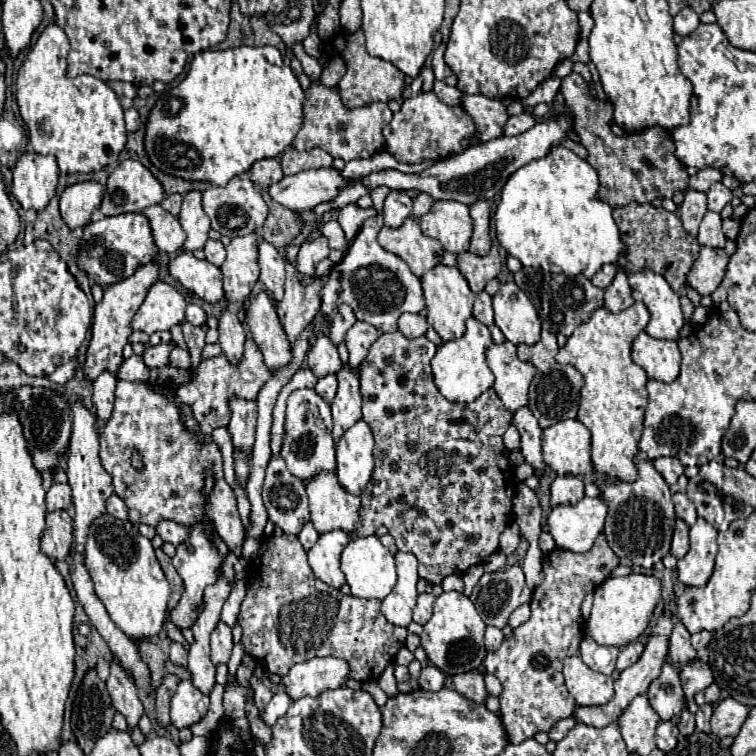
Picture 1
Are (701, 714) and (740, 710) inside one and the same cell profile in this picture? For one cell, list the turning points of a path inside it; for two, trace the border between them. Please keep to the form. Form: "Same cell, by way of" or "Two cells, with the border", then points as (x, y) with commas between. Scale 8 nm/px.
Two cells, with the border (712, 733), (710, 719), (713, 715), (714, 705)

